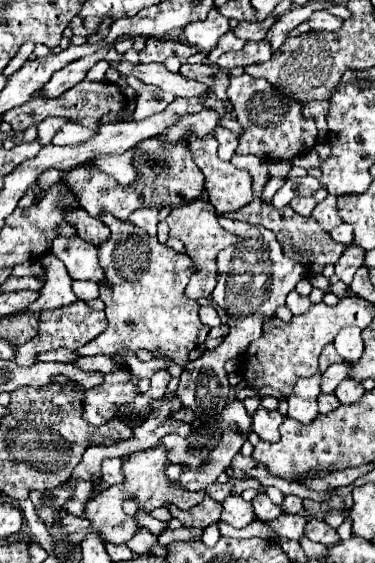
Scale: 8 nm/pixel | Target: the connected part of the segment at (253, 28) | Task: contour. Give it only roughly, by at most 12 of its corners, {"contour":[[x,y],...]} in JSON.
{"contour":[[278,16],[264,22],[240,22],[234,34],[244,40],[262,40]]}

